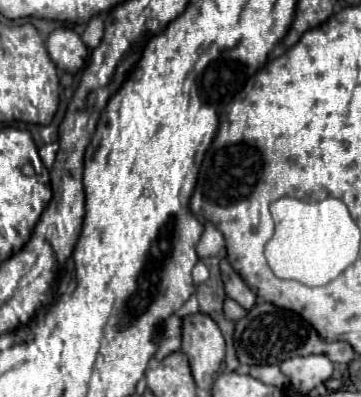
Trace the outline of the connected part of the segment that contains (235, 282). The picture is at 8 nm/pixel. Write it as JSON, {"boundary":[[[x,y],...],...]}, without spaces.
{"boundary":[[[221,260],[221,278],[225,284],[225,292],[231,300],[239,302],[247,310],[251,310],[255,306],[255,302],[257,302],[255,292],[249,290],[249,286],[241,280],[241,276],[231,268],[231,264],[227,260]]]}

